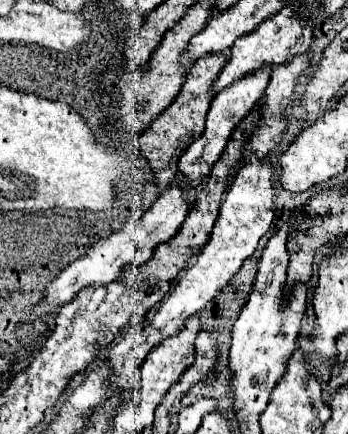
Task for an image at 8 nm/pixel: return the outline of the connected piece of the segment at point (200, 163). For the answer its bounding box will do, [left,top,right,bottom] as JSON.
[178,66,270,184]

